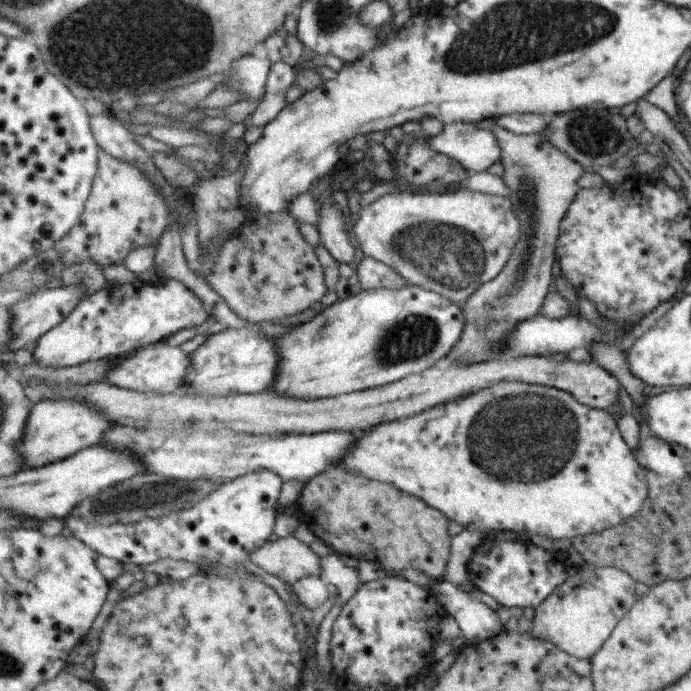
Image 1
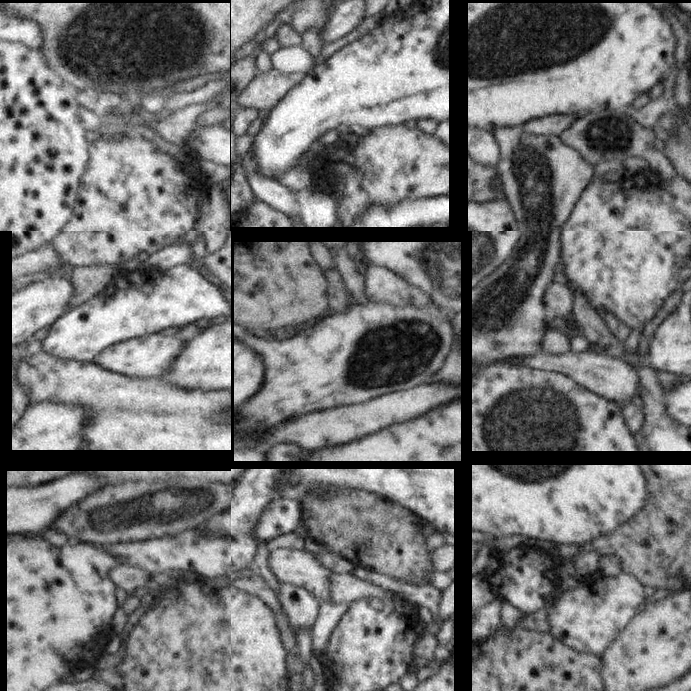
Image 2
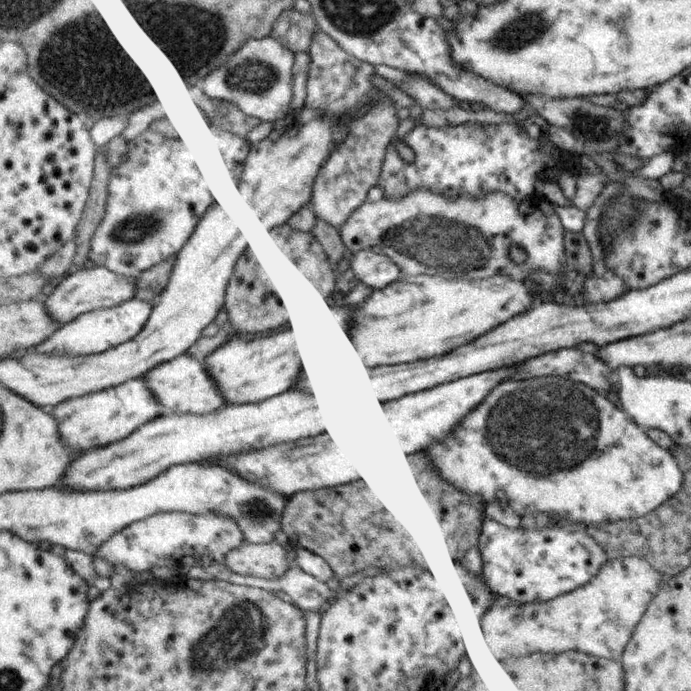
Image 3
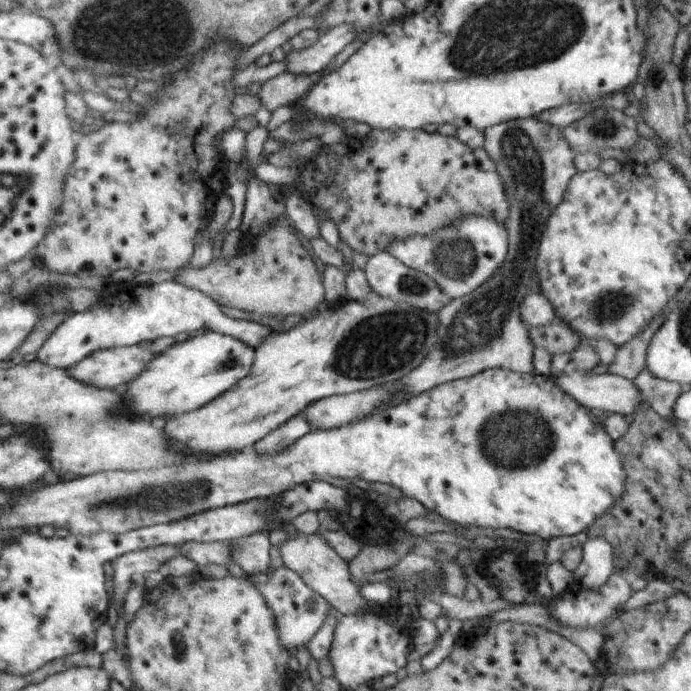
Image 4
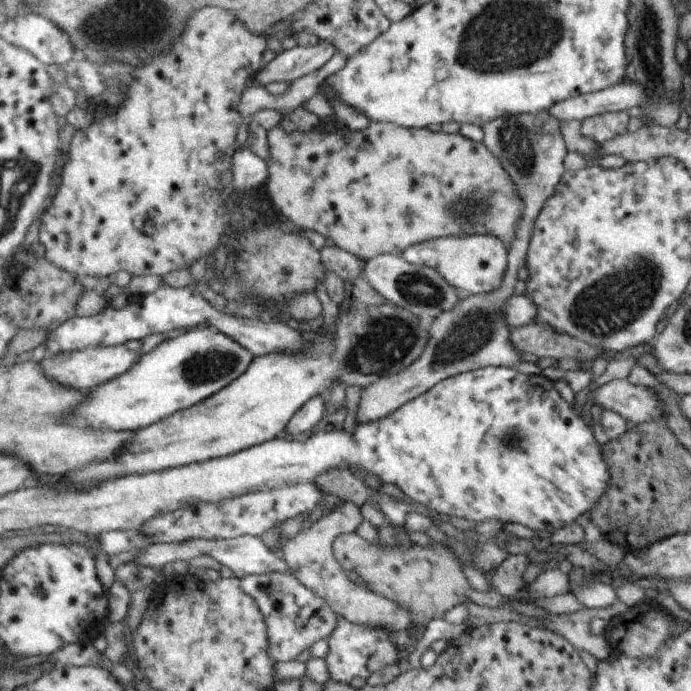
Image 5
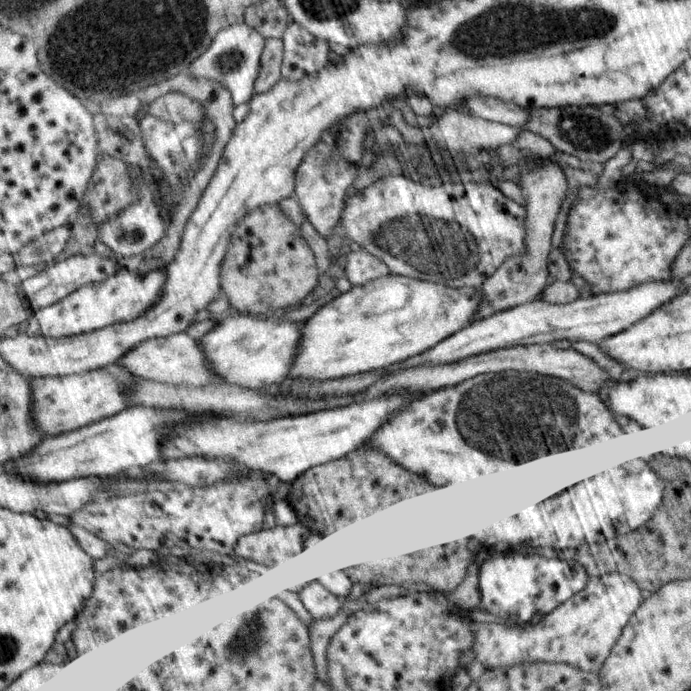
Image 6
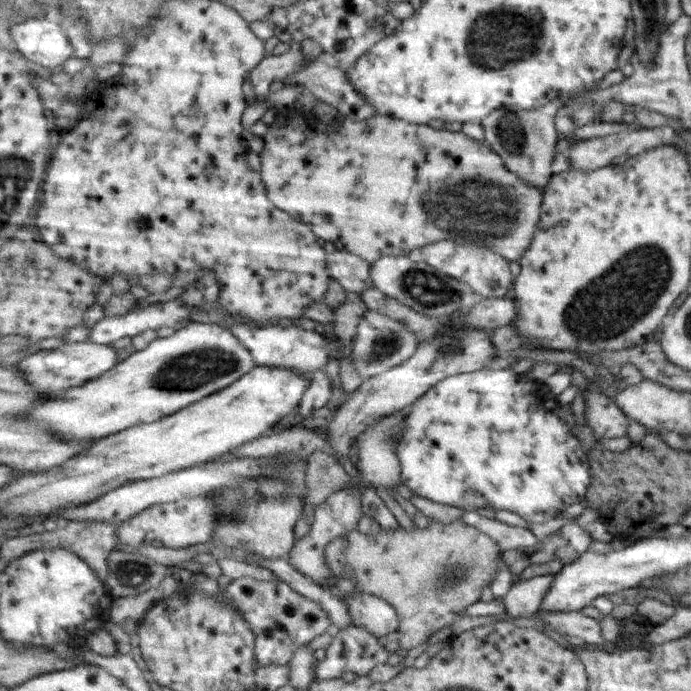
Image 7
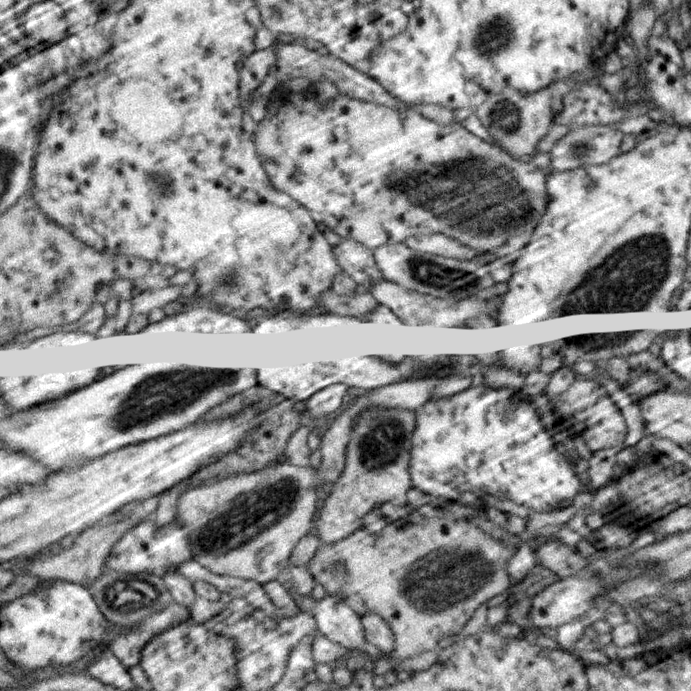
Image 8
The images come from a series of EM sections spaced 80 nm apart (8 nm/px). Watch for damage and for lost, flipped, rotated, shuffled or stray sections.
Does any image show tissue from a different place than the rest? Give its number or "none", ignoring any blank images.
none

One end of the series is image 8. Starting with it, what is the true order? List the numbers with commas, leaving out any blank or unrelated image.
8, 7, 5, 4, 2, 1, 6, 3

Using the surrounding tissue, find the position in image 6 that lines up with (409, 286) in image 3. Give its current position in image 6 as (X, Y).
(389, 287)

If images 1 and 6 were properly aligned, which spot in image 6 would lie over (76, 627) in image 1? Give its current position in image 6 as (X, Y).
(65, 605)

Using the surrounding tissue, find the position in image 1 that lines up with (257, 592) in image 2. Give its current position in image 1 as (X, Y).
(264, 584)

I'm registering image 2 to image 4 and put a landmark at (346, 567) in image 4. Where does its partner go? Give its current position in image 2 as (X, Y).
(339, 575)

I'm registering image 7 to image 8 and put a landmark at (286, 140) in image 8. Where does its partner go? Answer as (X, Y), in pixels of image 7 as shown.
(287, 153)

